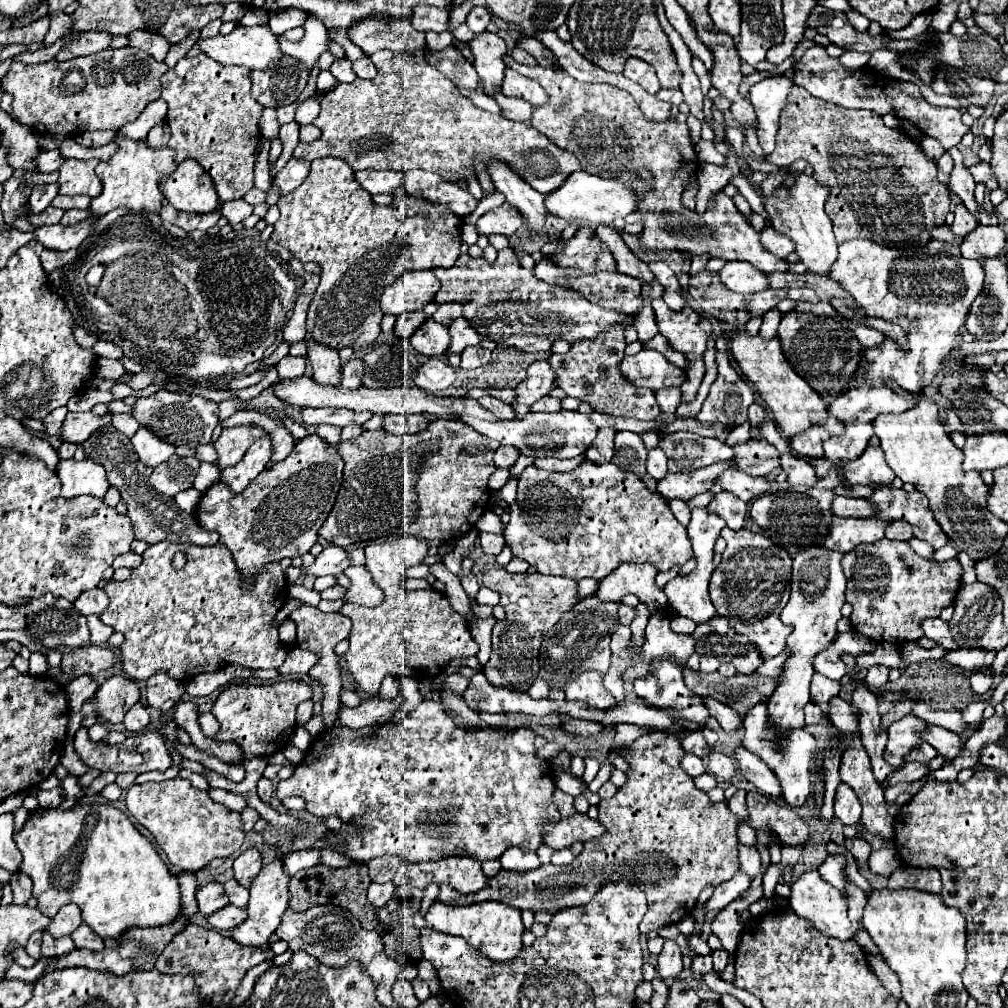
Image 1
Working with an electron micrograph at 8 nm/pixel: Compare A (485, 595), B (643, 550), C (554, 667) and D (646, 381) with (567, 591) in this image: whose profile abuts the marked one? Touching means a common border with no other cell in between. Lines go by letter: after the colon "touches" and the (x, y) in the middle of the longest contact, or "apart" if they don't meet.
A: touches (493, 590)
B: touches (557, 575)
C: touches (548, 632)
D: apart

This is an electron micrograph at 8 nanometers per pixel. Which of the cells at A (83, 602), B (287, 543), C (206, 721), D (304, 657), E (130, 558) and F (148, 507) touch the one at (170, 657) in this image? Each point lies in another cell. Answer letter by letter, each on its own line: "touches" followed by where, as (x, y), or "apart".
A: touches (108, 600)
B: touches (240, 570)
C: apart
D: touches (284, 659)
E: touches (139, 563)
F: touches (184, 543)

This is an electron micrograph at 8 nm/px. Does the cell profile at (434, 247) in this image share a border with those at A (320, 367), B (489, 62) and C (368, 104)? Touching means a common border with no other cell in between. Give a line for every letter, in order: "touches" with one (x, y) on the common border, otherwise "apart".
A: touches (323, 344)
B: apart
C: touches (337, 158)

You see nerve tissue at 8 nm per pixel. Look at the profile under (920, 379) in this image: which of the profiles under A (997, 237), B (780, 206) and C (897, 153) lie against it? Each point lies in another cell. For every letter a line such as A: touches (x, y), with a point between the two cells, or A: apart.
A: touches (967, 257)
B: touches (834, 261)
C: touches (882, 244)

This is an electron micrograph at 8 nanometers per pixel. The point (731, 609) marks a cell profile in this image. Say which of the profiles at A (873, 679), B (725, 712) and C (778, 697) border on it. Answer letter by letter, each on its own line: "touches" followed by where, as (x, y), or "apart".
A: apart
B: apart
C: touches (786, 604)

